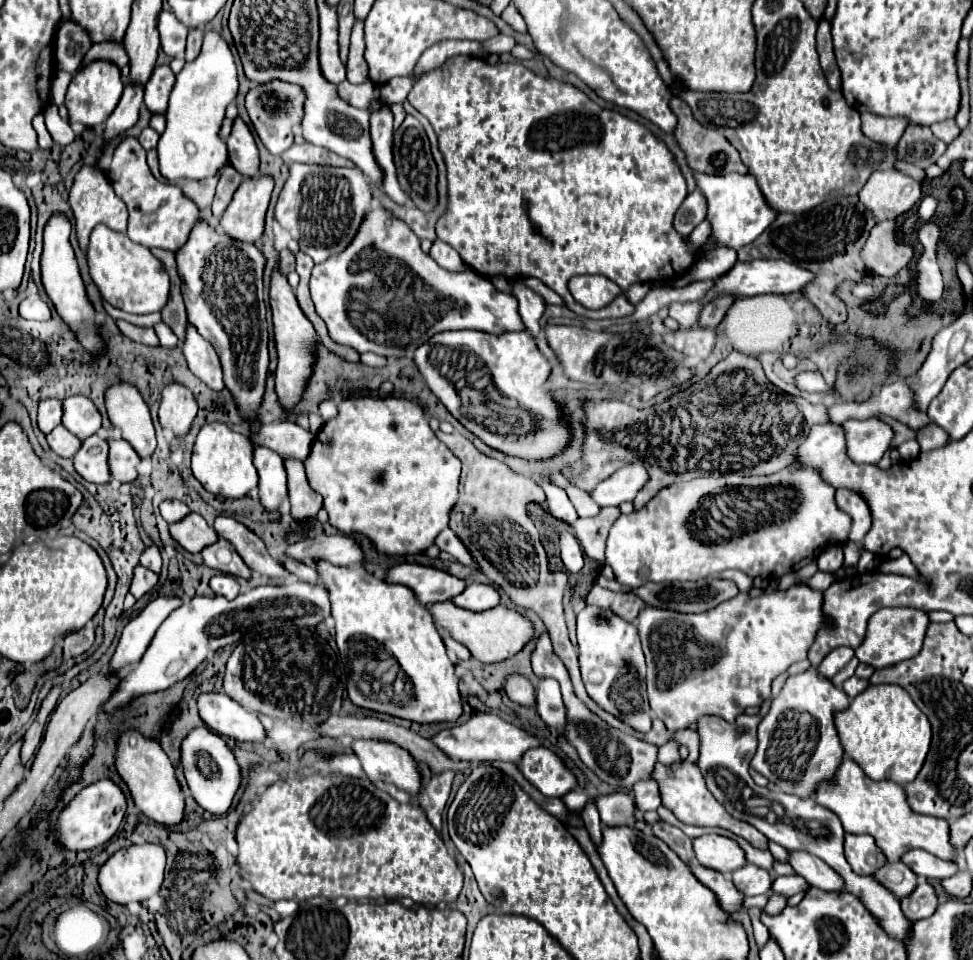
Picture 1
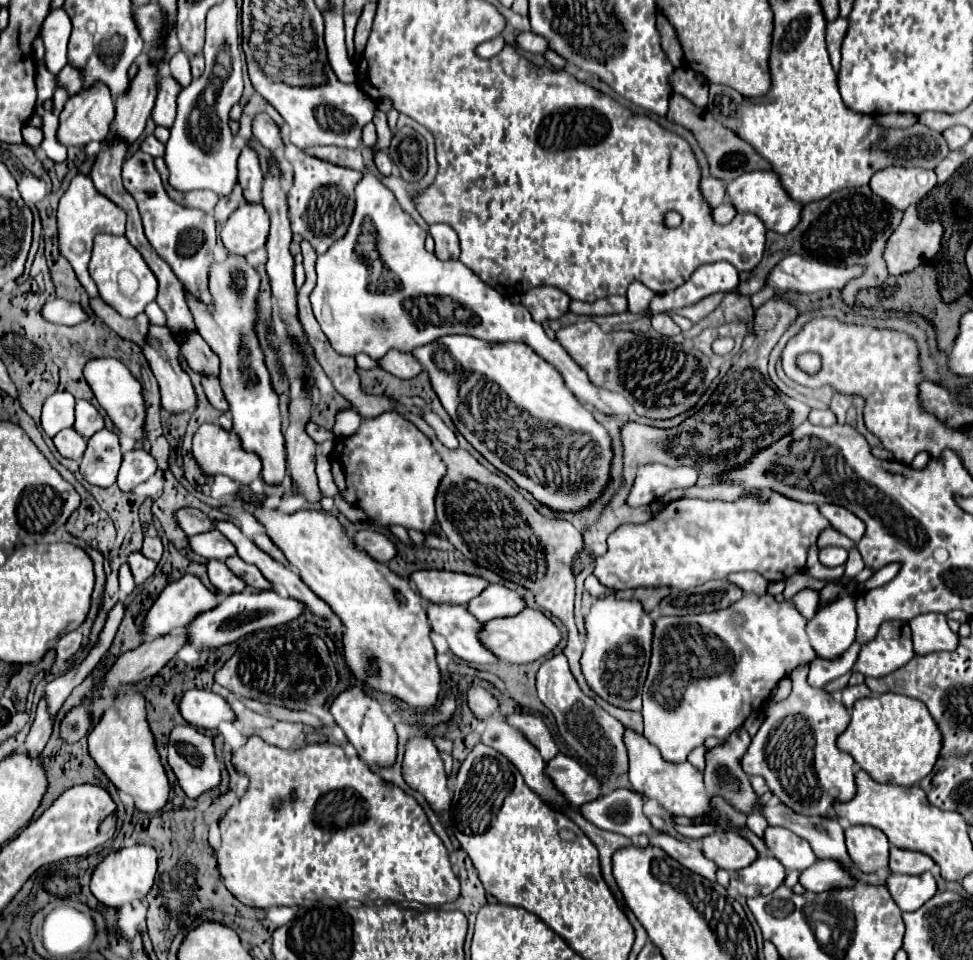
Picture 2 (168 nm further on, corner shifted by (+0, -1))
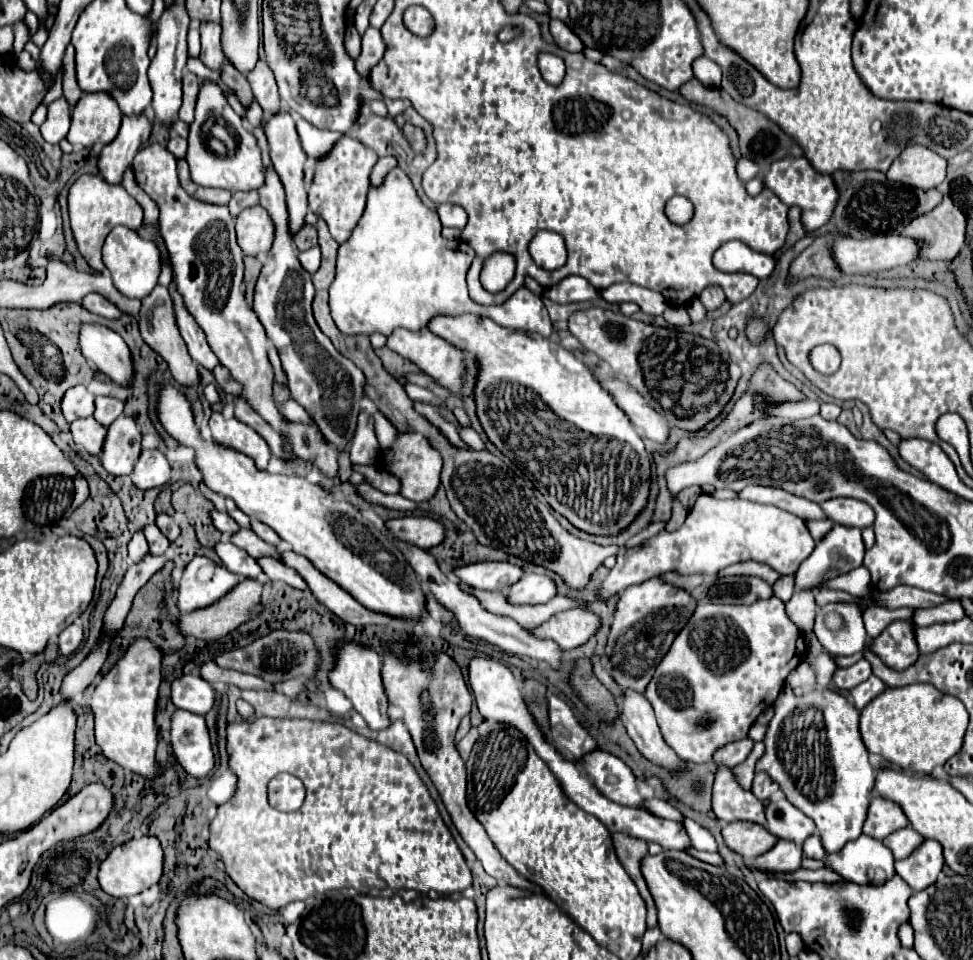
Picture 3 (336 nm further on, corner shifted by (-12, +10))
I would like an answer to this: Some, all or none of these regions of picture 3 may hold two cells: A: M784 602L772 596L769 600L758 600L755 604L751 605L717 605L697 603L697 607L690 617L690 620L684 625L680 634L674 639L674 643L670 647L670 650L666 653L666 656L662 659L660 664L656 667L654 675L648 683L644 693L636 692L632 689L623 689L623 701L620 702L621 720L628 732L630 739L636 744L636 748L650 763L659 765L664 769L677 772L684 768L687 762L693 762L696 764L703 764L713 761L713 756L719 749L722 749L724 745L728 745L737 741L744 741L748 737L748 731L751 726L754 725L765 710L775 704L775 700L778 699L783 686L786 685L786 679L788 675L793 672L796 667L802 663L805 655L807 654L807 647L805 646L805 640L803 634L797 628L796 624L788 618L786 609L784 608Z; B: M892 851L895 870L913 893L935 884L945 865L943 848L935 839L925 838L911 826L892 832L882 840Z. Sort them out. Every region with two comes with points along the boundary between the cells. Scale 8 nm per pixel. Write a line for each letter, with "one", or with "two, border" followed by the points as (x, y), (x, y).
A: two, border (643, 693), (652, 707), (657, 726), (665, 743), (685, 762)
B: two, border (924, 839), (906, 857), (895, 860)

